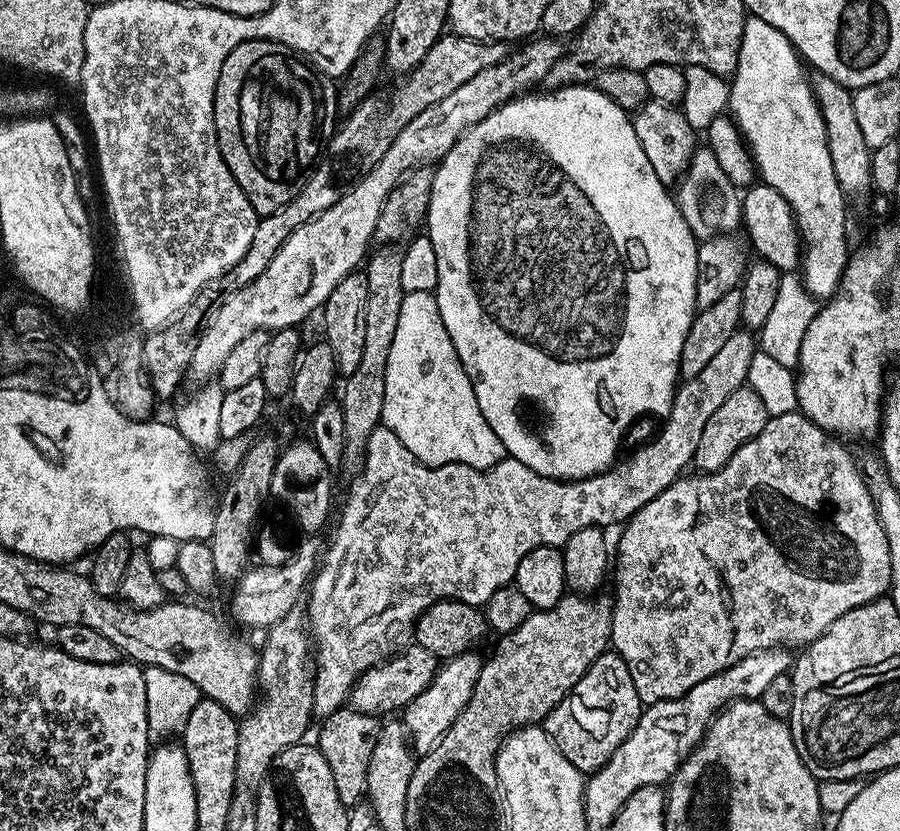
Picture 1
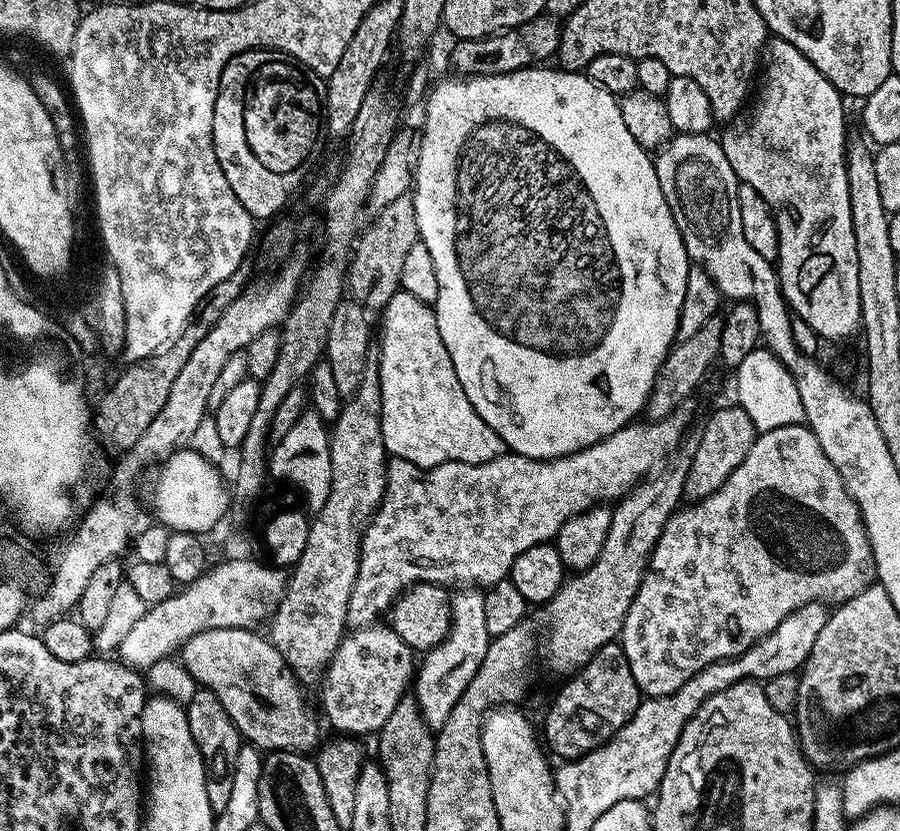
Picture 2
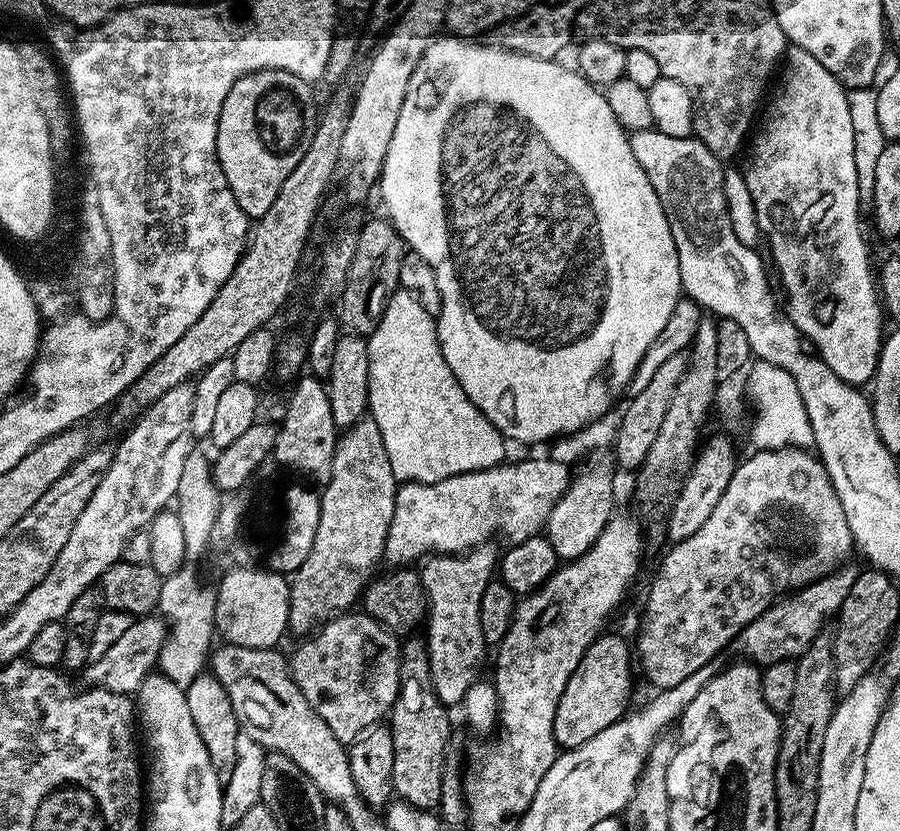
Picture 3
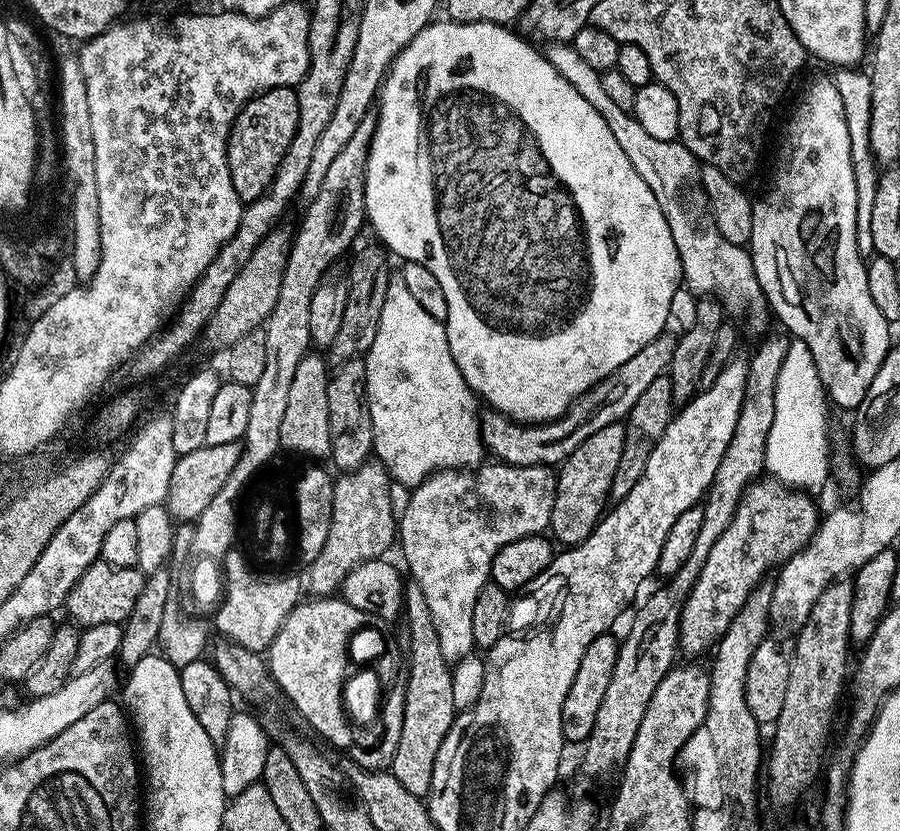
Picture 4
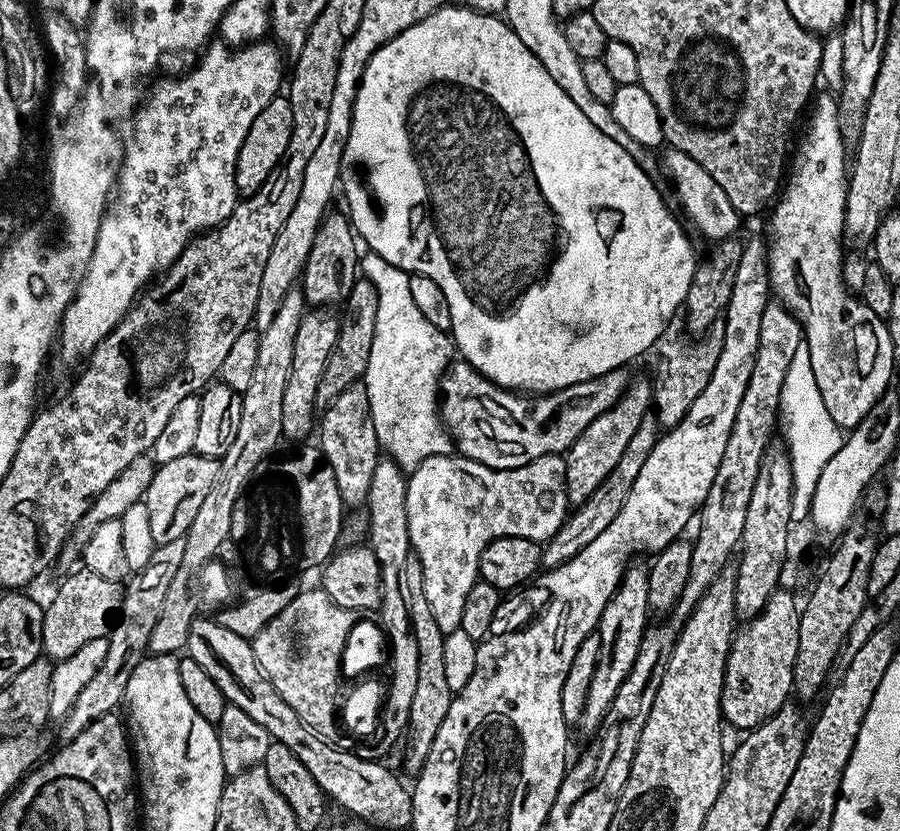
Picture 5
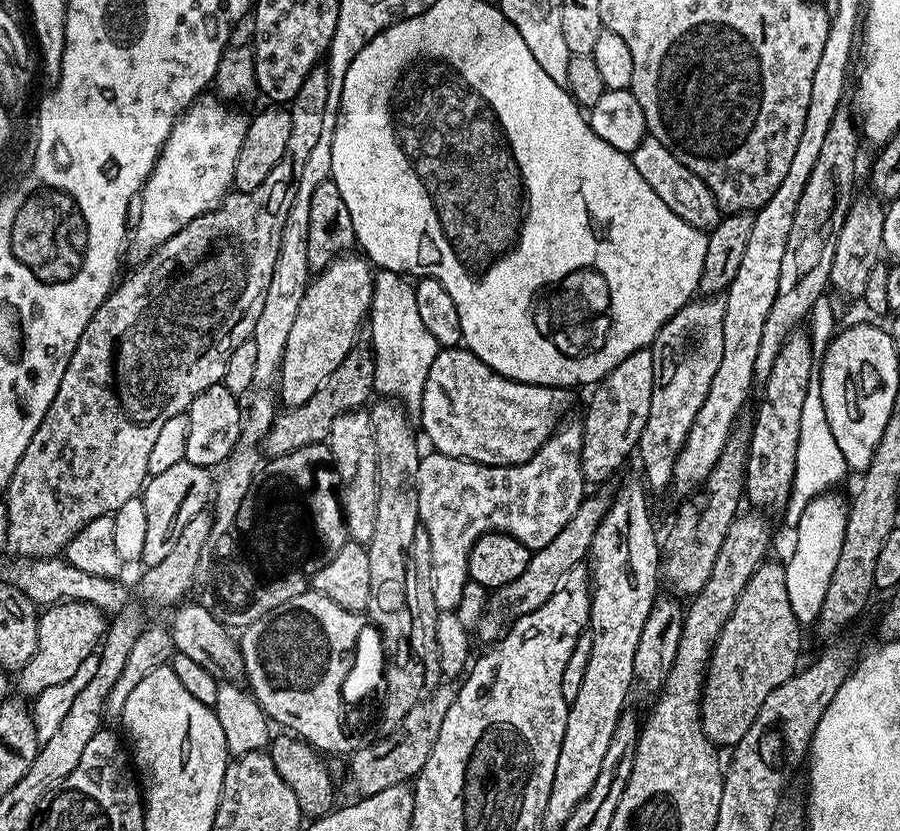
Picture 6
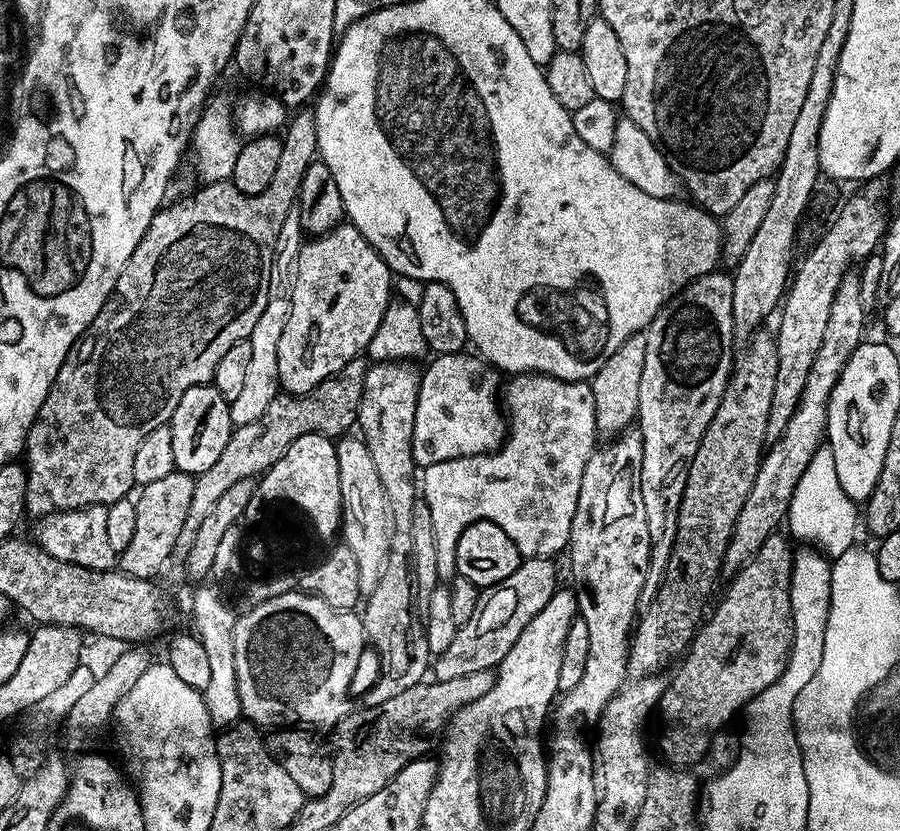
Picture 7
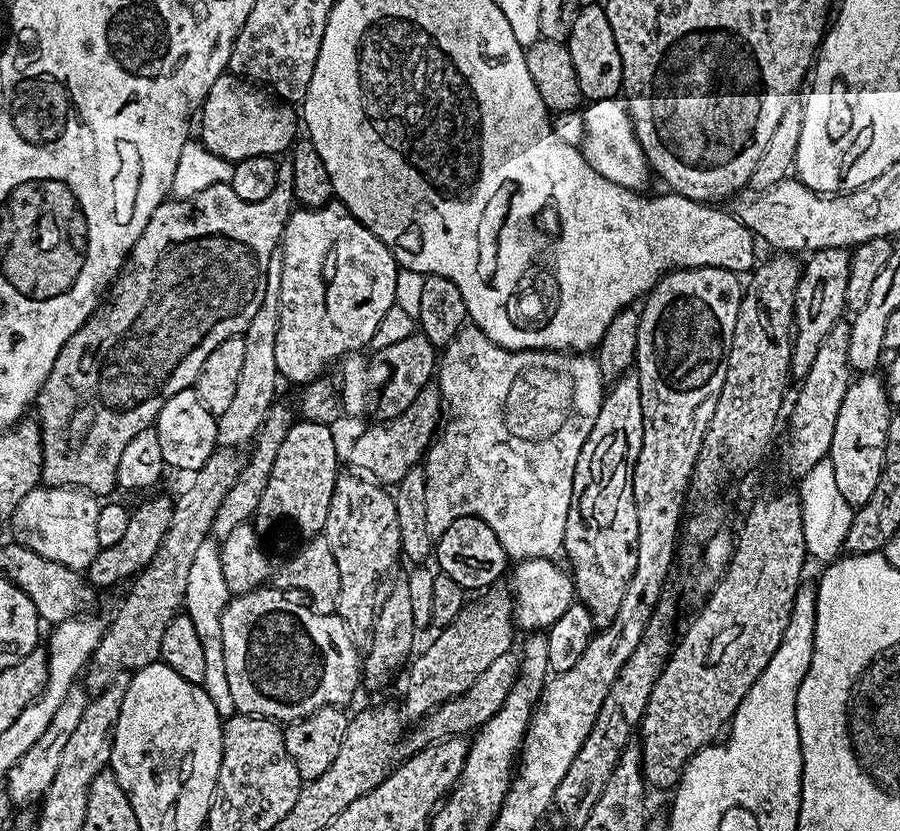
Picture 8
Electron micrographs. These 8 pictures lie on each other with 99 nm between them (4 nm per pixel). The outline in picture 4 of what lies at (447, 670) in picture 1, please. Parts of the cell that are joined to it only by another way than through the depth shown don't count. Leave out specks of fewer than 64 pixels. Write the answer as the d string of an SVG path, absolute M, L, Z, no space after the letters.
M485 462L471 470L462 468L448 468L445 472L435 472L433 476L427 476L421 484L411 489L408 505L401 511L398 516L398 548L404 551L404 560L408 563L408 568L412 571L411 579L419 584L422 594L426 594L426 606L430 606L430 614L434 618L434 630L438 630L438 642L442 642L442 654L449 662L461 660L464 656L471 656L474 652L474 598L478 598L478 590L489 583L492 563L502 550L510 542L518 538L535 536L543 533L552 523L552 511L554 510L554 498L556 497L556 477L557 473L551 467L534 465L532 467L513 467L511 464L503 462Z

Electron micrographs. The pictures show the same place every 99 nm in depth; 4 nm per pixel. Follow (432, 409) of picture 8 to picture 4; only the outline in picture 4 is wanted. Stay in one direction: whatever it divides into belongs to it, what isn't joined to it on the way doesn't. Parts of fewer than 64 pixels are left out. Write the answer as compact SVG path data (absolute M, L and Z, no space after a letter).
M661 334L652 339L634 358L622 362L618 370L614 370L606 379L600 380L590 391L582 395L556 420L550 420L542 424L521 424L512 421L500 412L491 410L481 415L480 432L485 449L496 456L499 461L511 464L513 467L532 467L542 465L544 467L556 466L564 462L597 430L603 426L619 423L627 417L628 411L638 402L642 394L646 394L650 382L654 378L667 373L670 362L674 358L674 346L677 342L675 335Z

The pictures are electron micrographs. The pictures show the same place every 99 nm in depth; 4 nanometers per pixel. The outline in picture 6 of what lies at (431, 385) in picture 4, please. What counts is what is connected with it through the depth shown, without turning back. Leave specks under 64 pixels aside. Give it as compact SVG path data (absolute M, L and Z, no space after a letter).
M377 271L372 278L374 294L372 295L372 311L370 313L370 324L372 320L372 336L370 343L372 352L376 356L374 366L375 391L381 397L391 398L399 402L409 413L416 414L420 411L420 403L423 398L423 387L426 386L427 374L438 351L438 345L434 334L422 326L422 317L418 314L418 305L414 299L414 284L407 275L399 272Z

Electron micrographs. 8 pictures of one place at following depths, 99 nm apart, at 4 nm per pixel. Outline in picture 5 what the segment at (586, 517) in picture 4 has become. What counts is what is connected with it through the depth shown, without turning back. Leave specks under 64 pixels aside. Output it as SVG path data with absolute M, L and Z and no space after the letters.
M633 379L629 383L624 397L617 401L612 408L605 413L599 414L598 418L591 422L578 439L569 446L564 461L566 462L566 490L568 491L569 505L579 506L586 502L602 482L618 466L618 458L622 458L626 445L631 436L642 426L642 418L650 415L652 402L653 381Z

